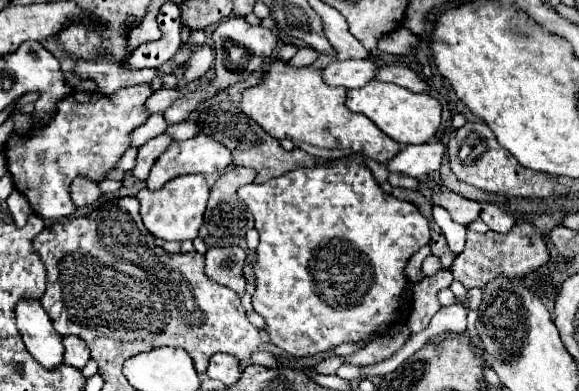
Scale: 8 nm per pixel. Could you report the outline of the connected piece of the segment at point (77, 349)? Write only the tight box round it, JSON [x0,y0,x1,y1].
[62,335,90,369]

